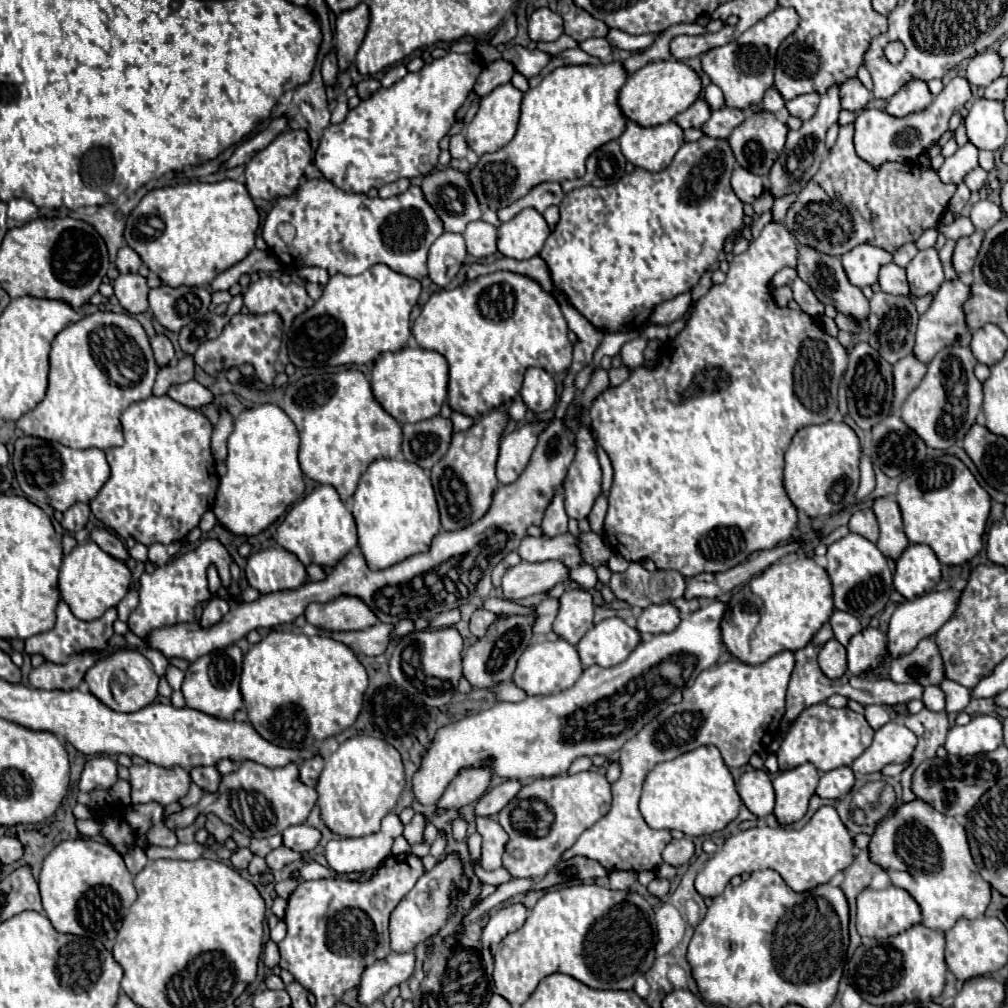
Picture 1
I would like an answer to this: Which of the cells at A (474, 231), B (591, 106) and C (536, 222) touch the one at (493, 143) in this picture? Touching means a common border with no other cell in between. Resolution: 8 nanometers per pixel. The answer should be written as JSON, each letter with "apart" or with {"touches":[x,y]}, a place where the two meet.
{"A":"apart","B":{"touches":[513,135]},"C":"apart"}

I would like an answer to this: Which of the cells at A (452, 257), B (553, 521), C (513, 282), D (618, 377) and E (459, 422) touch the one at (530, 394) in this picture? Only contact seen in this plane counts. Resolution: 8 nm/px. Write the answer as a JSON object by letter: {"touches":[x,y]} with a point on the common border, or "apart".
{"A":"apart","B":"apart","C":{"touches":[531,367]},"D":"apart","E":"apart"}

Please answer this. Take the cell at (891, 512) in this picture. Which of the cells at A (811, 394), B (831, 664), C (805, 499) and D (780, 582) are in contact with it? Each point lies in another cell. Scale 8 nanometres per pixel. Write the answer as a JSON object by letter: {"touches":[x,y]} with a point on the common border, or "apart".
{"A":"apart","B":"apart","C":"apart","D":"apart"}

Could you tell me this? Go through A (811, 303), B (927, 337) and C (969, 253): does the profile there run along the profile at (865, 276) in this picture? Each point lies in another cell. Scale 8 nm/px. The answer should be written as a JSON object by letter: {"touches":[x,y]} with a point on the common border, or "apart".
{"A":"apart","B":"apart","C":"apart"}

